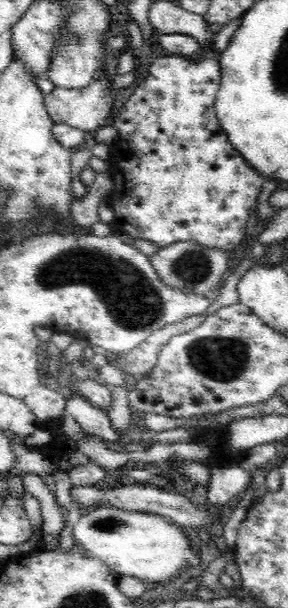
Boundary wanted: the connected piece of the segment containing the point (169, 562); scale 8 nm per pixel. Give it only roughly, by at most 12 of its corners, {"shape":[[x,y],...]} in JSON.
{"shape":[[110,504],[73,537],[116,575],[158,584],[198,566],[173,522]]}

